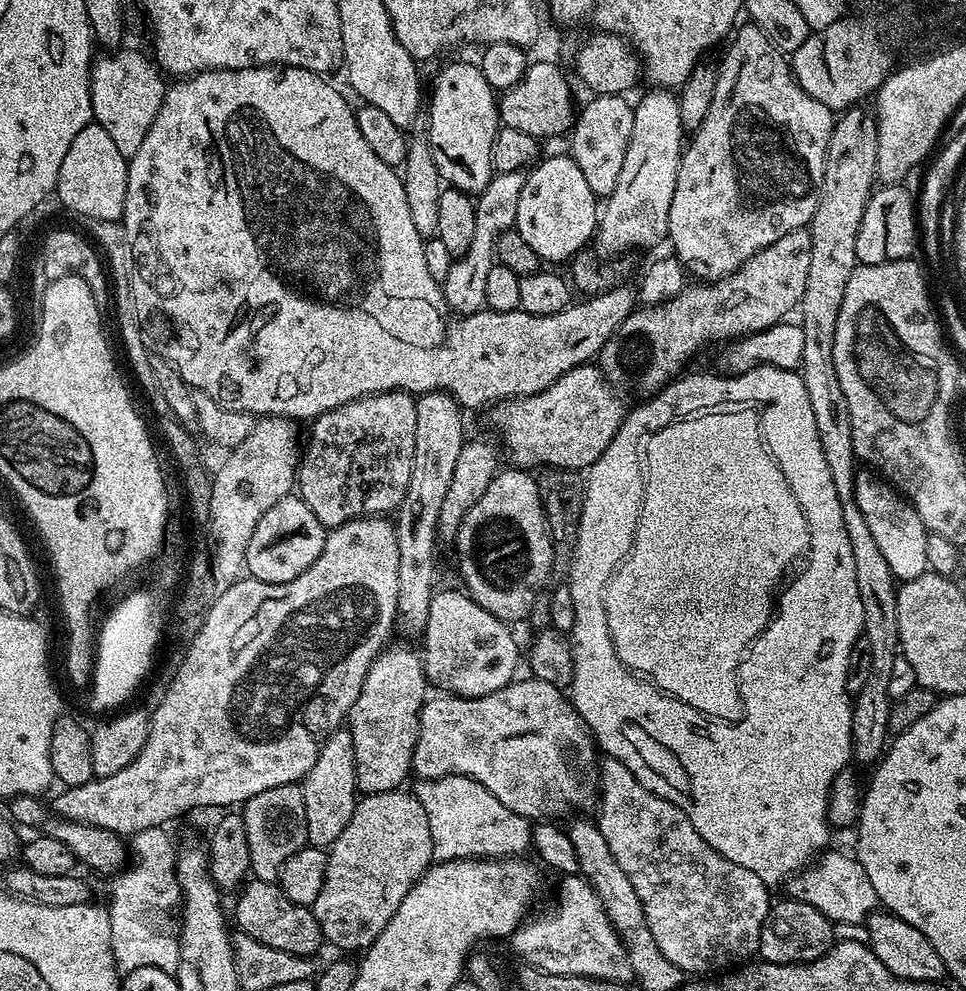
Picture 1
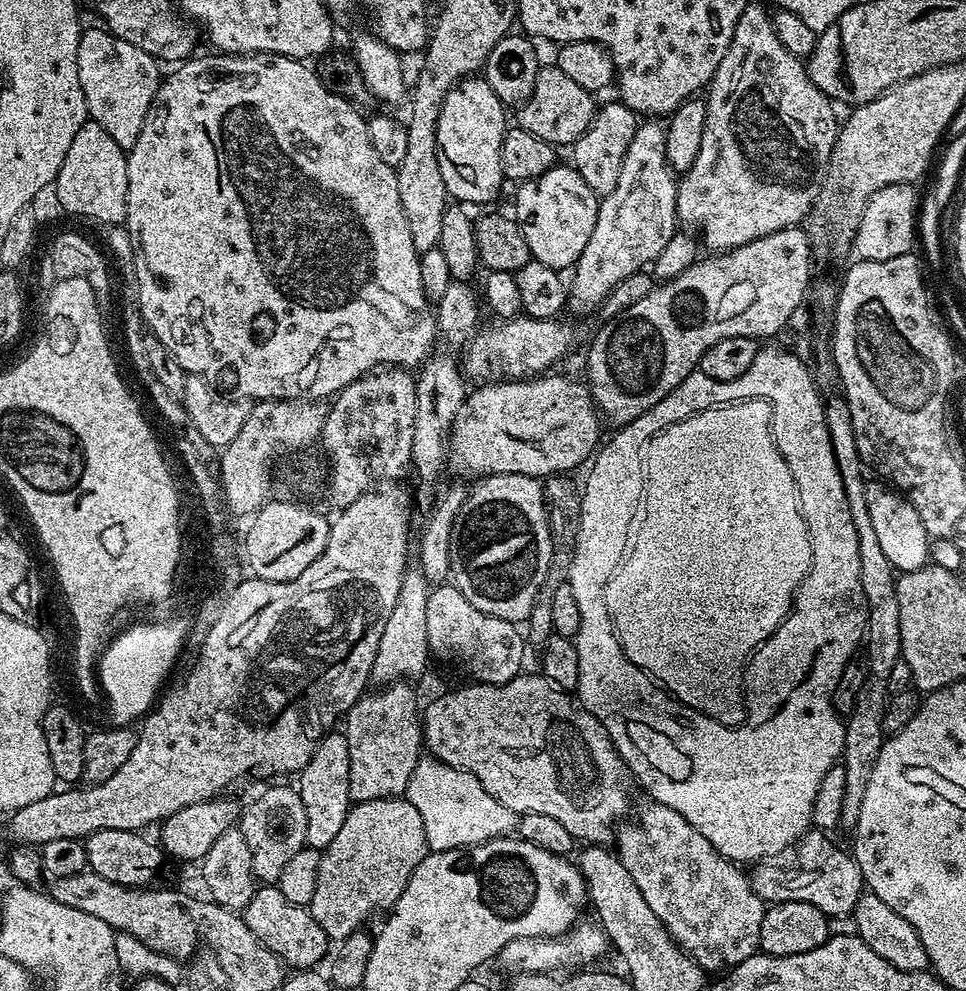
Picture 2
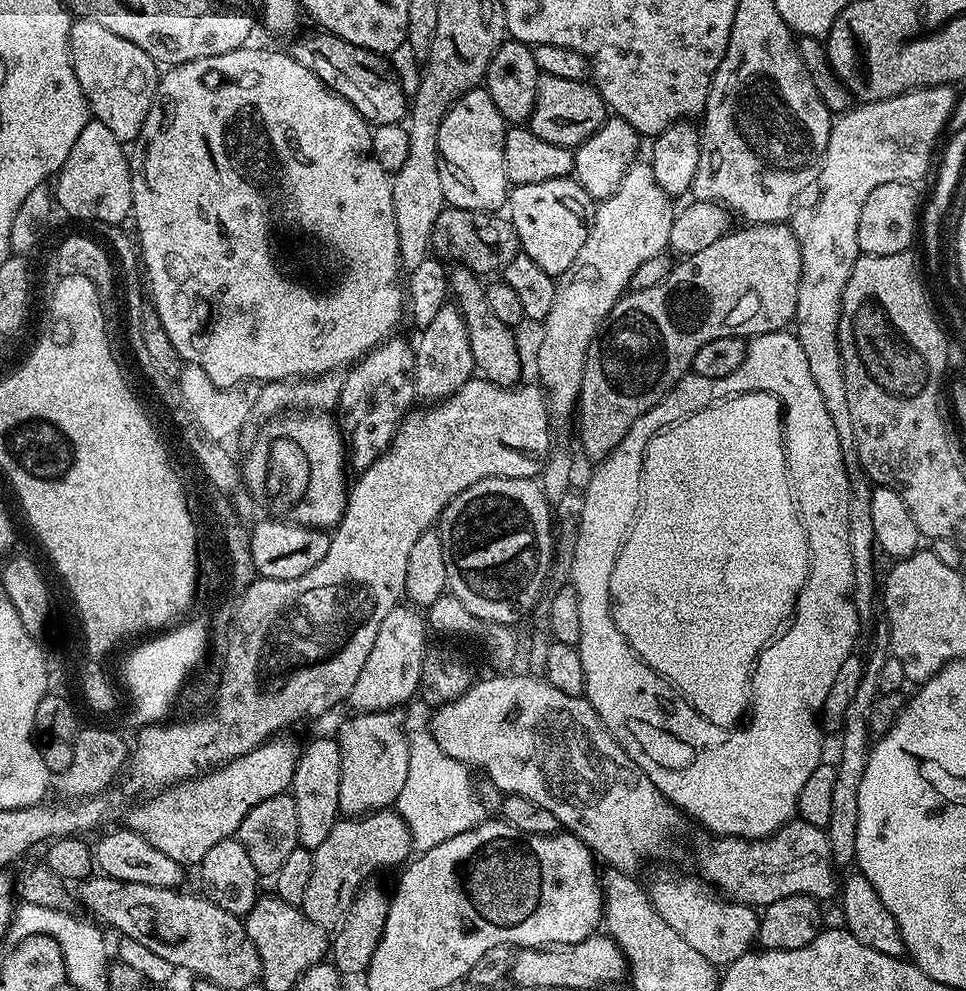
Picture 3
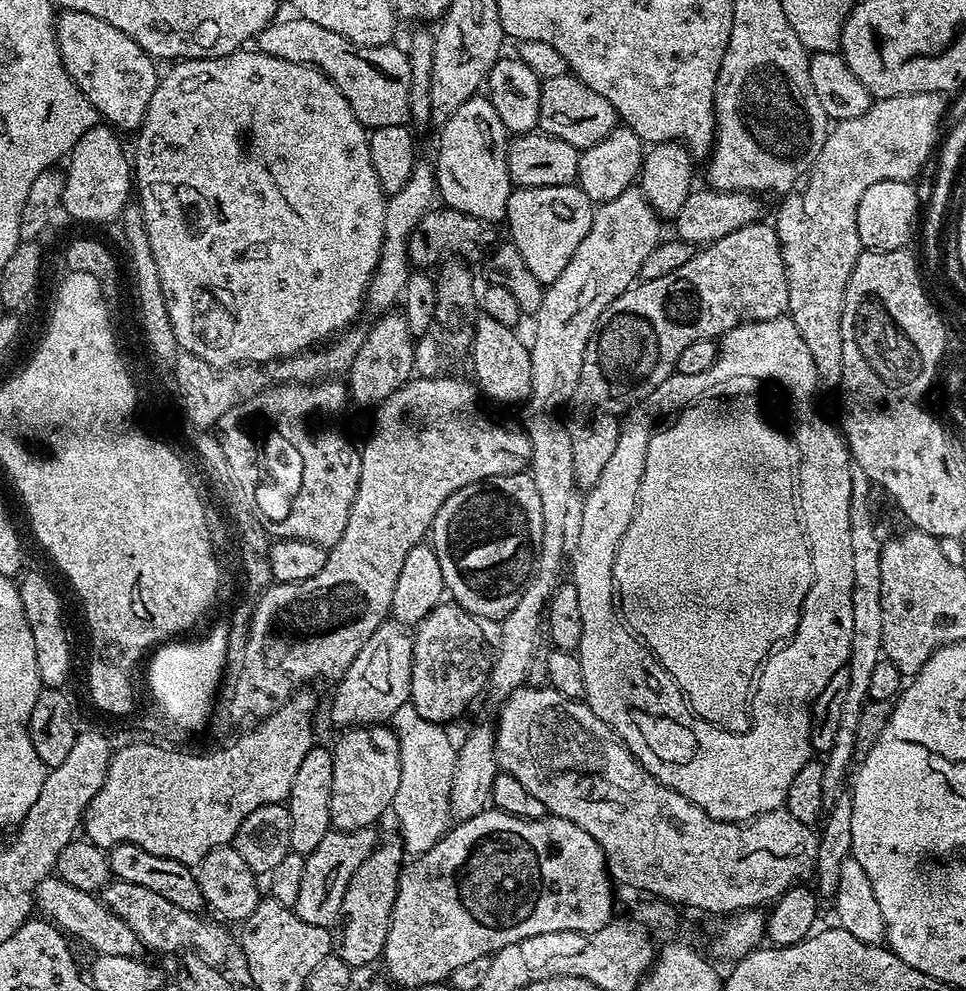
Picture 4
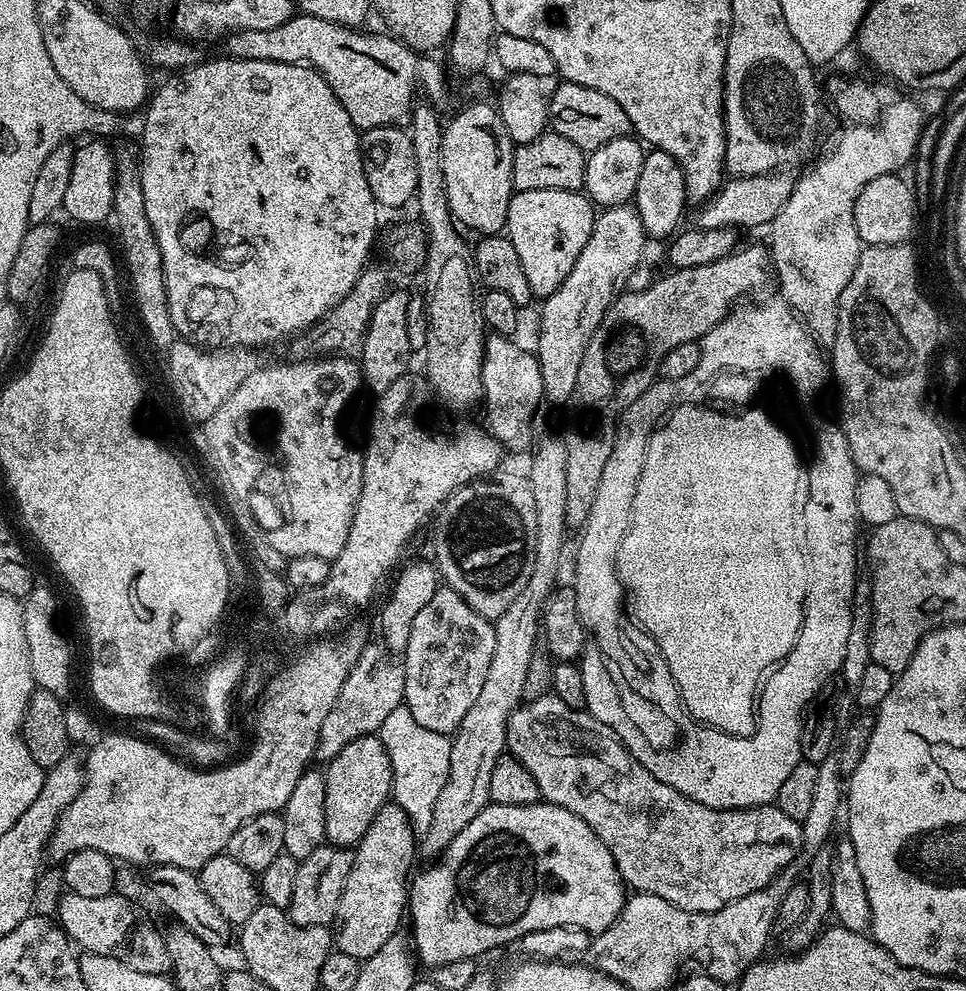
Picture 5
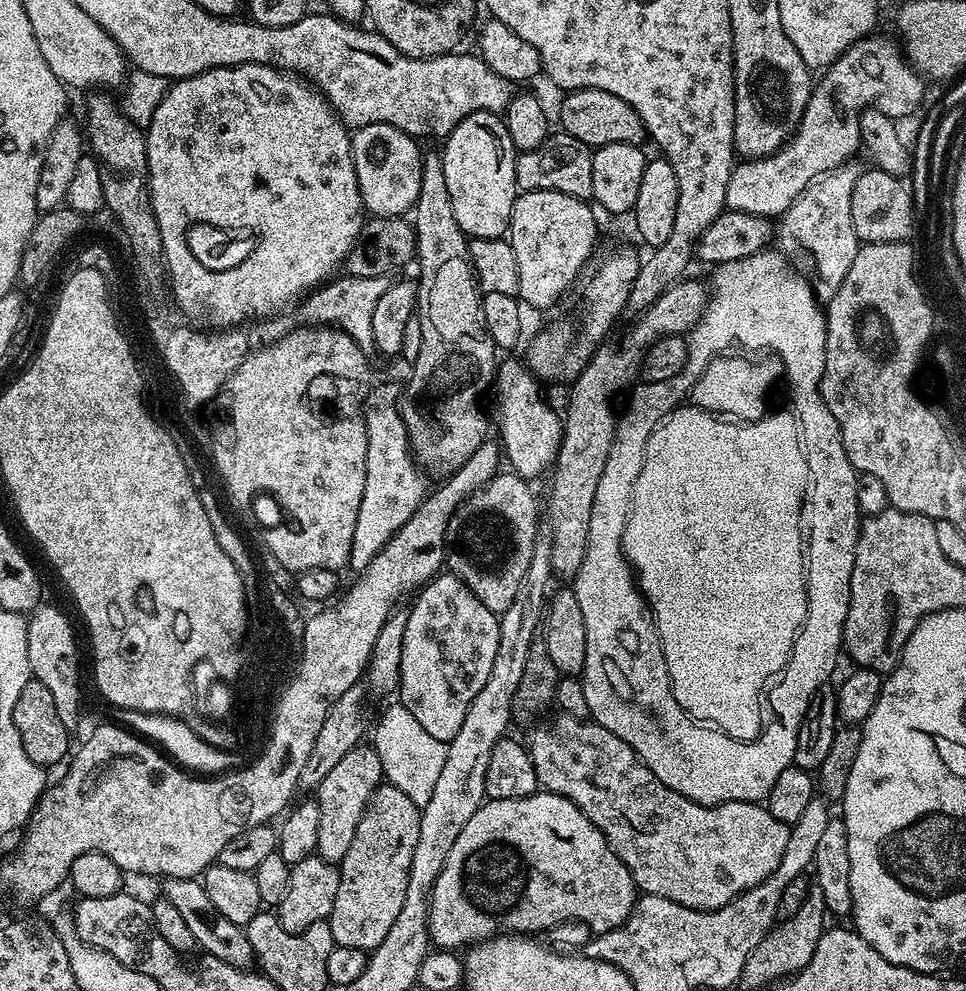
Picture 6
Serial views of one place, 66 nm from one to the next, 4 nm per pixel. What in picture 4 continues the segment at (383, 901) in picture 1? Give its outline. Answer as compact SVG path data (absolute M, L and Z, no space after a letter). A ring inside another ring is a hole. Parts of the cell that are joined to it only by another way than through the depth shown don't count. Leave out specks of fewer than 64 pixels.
M375 827L354 830L353 832L337 832L330 830L326 838L311 854L304 857L306 871L302 874L302 887L298 889L298 902L294 906L298 918L302 922L310 922L310 926L322 926L329 930L339 925L342 917L342 898L346 898L346 886L350 886L350 878L358 866L362 866L378 847L378 835Z

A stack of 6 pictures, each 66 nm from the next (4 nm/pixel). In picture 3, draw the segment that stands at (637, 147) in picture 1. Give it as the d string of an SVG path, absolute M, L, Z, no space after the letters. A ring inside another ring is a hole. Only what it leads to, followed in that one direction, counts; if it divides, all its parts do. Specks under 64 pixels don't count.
M637 162L630 166L626 178L622 178L622 186L610 194L610 198L599 201L595 205L592 223L588 225L588 237L582 242L582 250L578 250L578 258L570 262L570 266L559 277L554 306L550 306L550 314L542 321L544 333L540 336L540 345L536 348L536 372L540 375L544 395L548 397L548 414L553 421L564 424L573 419L578 408L582 374L586 366L586 354L590 350L590 342L600 329L600 324L610 314L610 310L629 291L634 270L642 266L650 258L661 255L668 248L670 226L674 215L673 197L666 195L662 186L654 182L654 170L651 163Z

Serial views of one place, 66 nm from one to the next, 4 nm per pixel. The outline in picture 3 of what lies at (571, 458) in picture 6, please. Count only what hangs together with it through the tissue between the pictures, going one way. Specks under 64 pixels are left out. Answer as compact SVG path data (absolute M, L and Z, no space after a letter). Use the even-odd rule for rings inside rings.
M784 222L751 224L738 228L729 230L725 236L718 238L718 242L706 246L706 250L698 250L698 254L681 259L673 267L672 273L666 278L662 278L662 282L658 282L658 286L650 286L646 290L632 290L621 296L617 304L610 310L607 318L601 322L600 329L597 330L595 338L590 342L590 350L586 354L586 366L582 374L582 386L578 401L580 448L592 459L592 462L599 462L607 458L614 450L614 446L618 446L618 442L622 442L622 438L626 438L626 430L630 430L630 426L634 426L634 422L638 422L638 418L642 414L646 414L646 410L650 410L650 406L657 404L683 376L689 375L694 362L694 354L698 354L698 350L702 350L702 346L706 346L706 342L714 342L718 338L726 338L727 336L745 338L761 336L787 329L793 323L796 315L796 303L798 302L798 282L802 274L802 254L798 246L798 238L794 238L791 227Z

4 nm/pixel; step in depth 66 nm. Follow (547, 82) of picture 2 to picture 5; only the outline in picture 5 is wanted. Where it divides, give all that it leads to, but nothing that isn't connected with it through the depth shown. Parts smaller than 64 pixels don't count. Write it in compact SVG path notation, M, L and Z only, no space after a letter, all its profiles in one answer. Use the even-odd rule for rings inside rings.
M567 82L557 83L552 96L547 97L548 127L551 131L562 134L562 138L570 138L574 146L578 146L585 154L598 150L598 146L606 146L606 142L614 142L614 138L633 135L630 118L626 118L626 110L614 102L614 98L594 90L590 86L578 86Z

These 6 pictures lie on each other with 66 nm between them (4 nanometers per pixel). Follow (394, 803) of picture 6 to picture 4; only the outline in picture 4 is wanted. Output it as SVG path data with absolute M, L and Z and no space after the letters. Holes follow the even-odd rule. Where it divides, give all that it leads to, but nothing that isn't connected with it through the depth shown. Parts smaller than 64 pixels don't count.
M381 839L372 857L358 866L354 878L350 878L350 886L346 886L346 898L342 898L340 911L342 919L334 936L334 955L342 958L342 962L349 964L353 970L360 970L375 960L377 963L383 957L405 860L404 845L399 839Z

